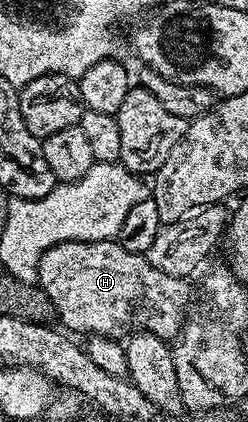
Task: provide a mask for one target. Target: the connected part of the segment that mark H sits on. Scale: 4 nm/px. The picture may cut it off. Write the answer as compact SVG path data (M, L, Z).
M108 238L105 241L97 242L65 241L63 243L58 243L51 247L51 249L48 249L43 254L42 258L40 258L38 276L39 279L37 282L46 296L50 298L51 305L56 312L57 318L59 316L60 320L65 324L63 326L72 333L81 332L83 336L105 336L111 339L121 340L129 336L131 332L138 330L157 334L158 337L168 342L174 341L182 333L182 327L185 323L183 308L188 304L191 298L190 281L184 277L165 274L163 270L157 270L156 267L153 267L152 264L148 262L144 253L125 250L117 240Z

